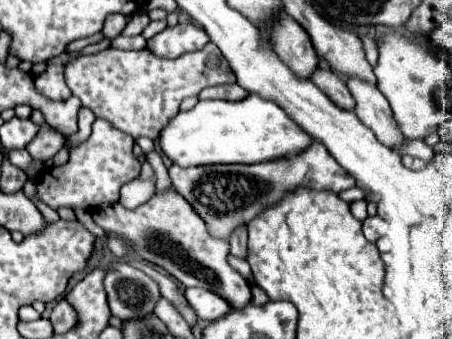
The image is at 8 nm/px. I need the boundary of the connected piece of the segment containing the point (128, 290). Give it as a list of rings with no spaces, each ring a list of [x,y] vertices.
[[[116,260],[106,268],[104,288],[110,312],[120,320],[146,316],[160,300],[158,284],[142,270],[122,260]]]

